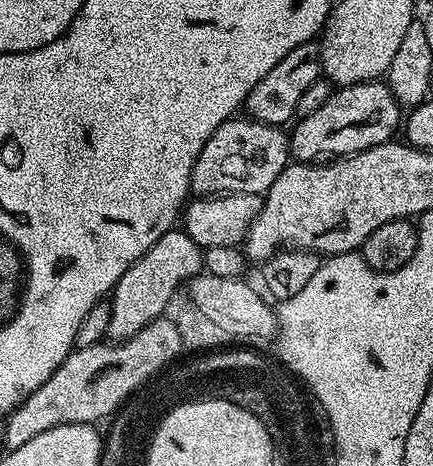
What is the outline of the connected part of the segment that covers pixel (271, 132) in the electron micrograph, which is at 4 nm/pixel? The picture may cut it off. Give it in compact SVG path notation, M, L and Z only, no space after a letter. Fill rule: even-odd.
M249 118L225 120L204 142L196 166L192 166L190 191L194 194L264 194L280 178L280 174L291 163L290 138L279 125L265 124Z

